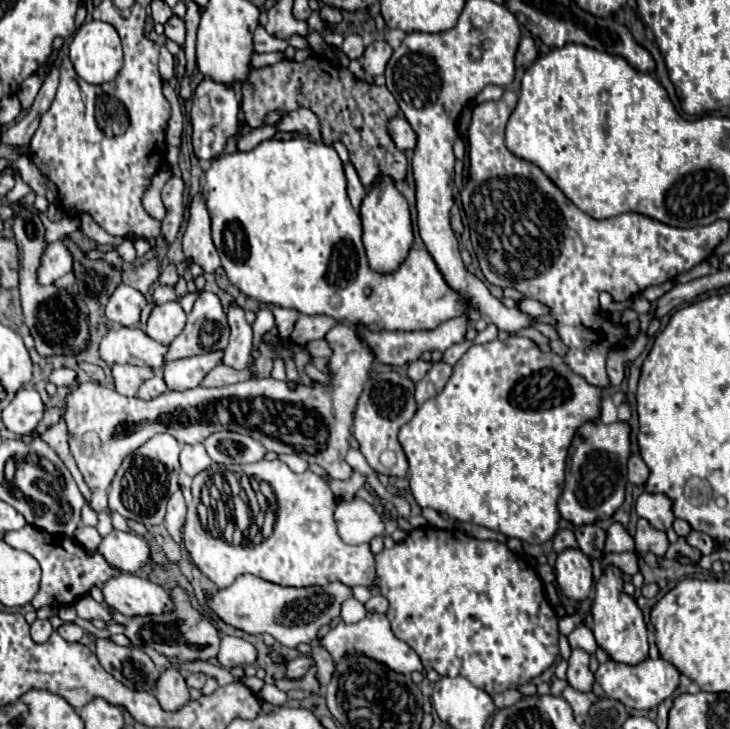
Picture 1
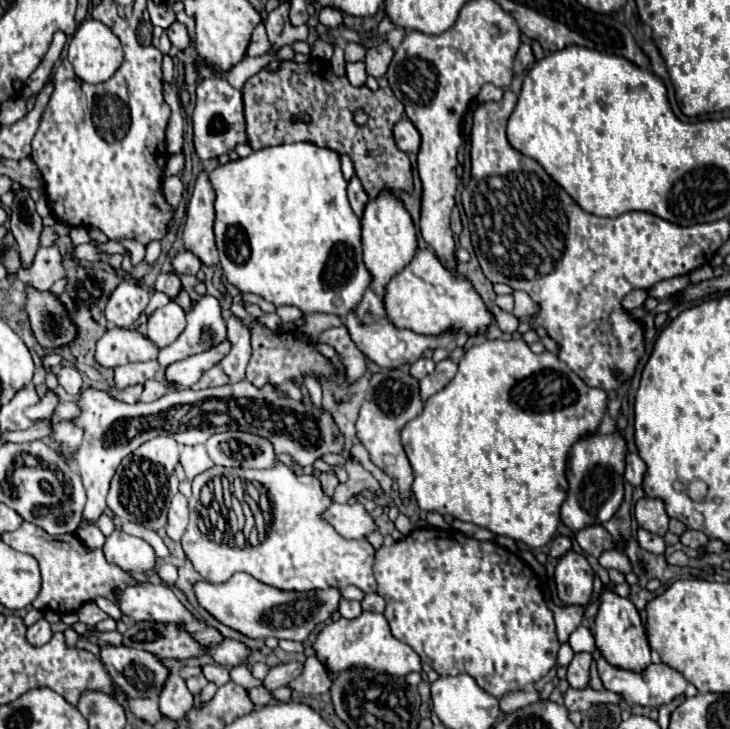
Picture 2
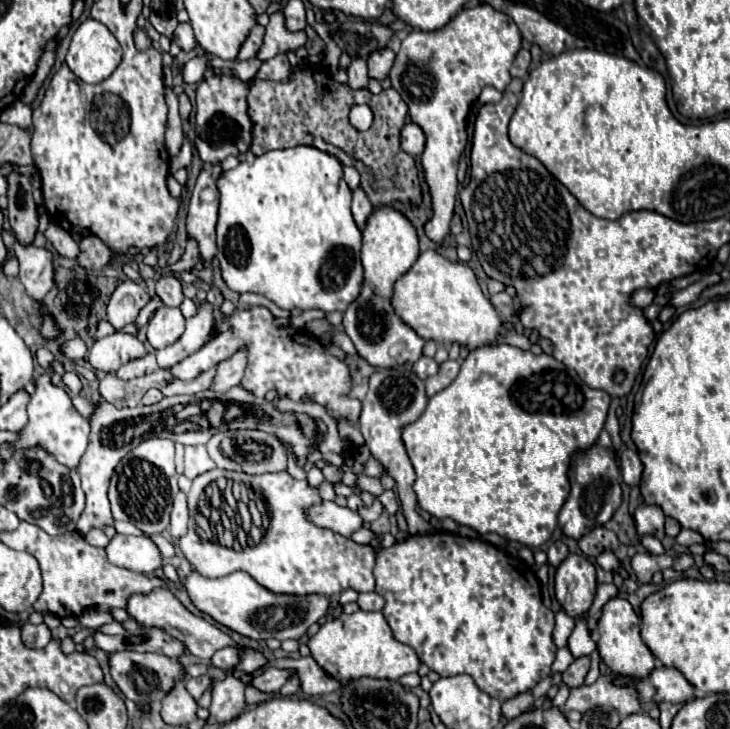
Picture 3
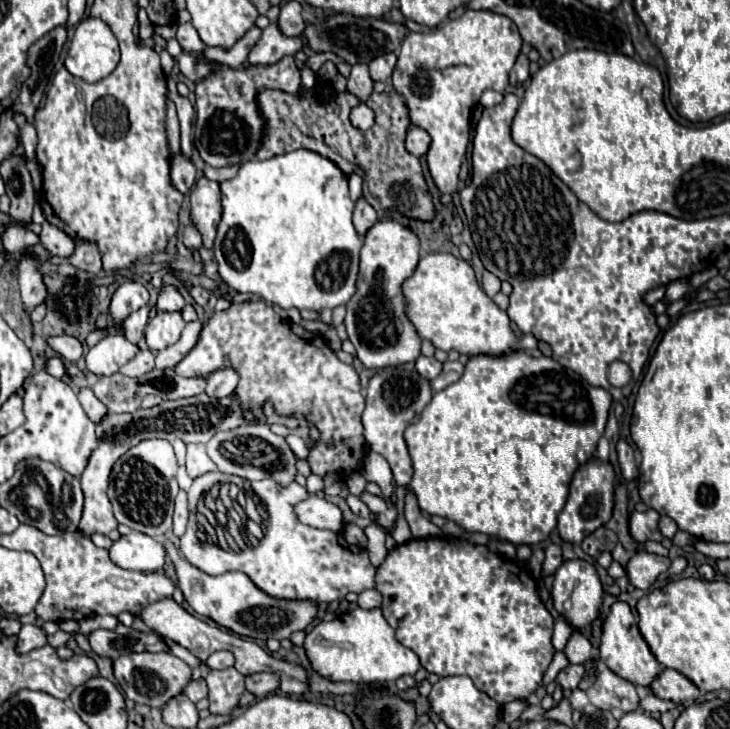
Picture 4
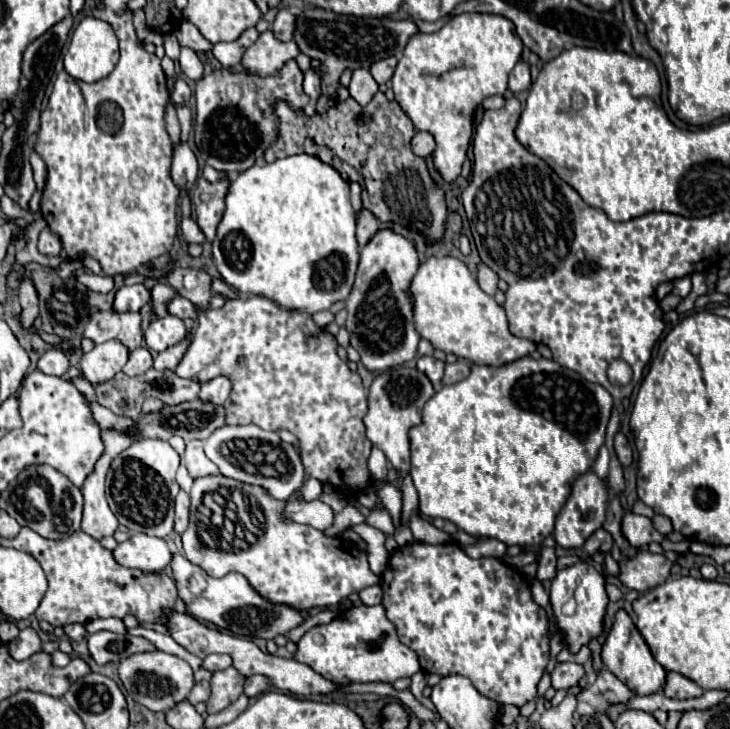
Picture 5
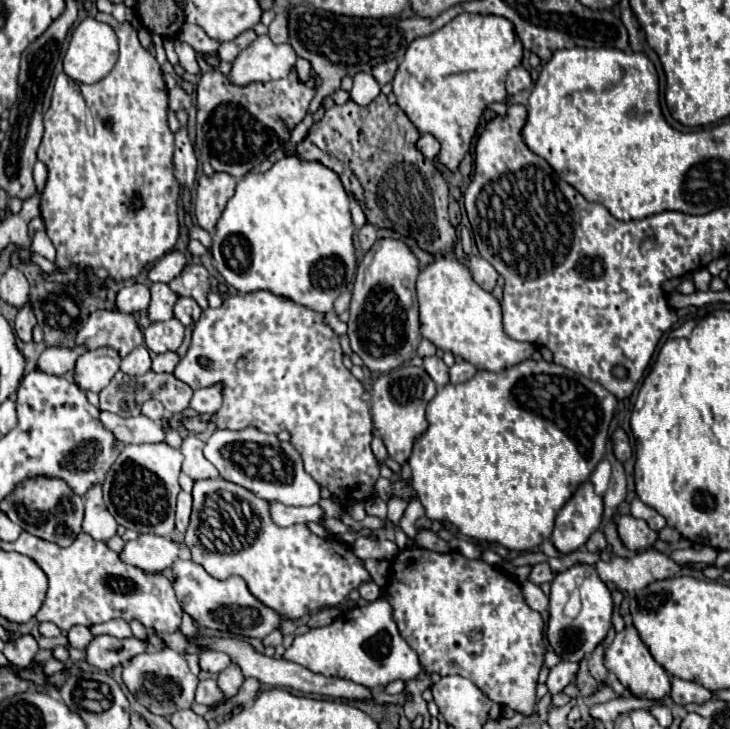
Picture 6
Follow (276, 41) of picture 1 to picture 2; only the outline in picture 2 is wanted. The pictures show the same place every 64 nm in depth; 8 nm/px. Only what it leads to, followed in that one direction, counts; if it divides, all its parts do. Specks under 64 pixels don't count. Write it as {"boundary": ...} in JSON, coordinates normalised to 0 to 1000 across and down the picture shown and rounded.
{"boundary":[[[353,33],[345,44],[345,55],[342,55],[342,63],[340,63],[340,77],[359,77],[370,69],[373,69],[373,60],[364,49],[364,41],[362,41],[359,33]]]}

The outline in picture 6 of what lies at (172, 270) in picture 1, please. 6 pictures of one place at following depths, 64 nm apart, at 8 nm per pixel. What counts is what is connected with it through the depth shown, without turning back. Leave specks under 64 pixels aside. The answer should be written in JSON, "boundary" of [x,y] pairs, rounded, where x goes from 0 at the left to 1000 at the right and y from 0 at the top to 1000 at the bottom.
{"boundary":[[[244,409],[241,417],[238,417],[238,433],[252,444],[252,447],[260,447],[260,444],[268,444],[268,439],[274,436],[277,425],[274,420],[268,417],[268,412],[263,409]]]}

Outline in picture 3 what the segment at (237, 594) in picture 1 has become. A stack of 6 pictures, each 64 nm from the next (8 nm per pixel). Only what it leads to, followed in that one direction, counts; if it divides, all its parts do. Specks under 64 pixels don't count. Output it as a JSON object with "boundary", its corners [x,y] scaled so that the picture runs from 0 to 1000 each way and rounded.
{"boundary":[[[271,785],[255,790],[255,809],[271,837],[290,845],[296,853],[312,859],[315,864],[348,875],[348,878],[411,878],[427,856],[447,845],[452,834],[452,818],[384,818],[367,812],[337,785],[318,785],[307,793],[279,793]]]}

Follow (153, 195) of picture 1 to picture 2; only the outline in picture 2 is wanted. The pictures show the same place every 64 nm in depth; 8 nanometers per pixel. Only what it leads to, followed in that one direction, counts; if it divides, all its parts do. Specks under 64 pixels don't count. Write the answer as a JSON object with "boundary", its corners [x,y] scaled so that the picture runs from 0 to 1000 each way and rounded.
{"boundary":[[[241,211],[241,214],[233,214],[227,228],[225,228],[225,244],[227,241],[236,241],[236,239],[247,239],[252,230],[252,214],[249,211]]]}

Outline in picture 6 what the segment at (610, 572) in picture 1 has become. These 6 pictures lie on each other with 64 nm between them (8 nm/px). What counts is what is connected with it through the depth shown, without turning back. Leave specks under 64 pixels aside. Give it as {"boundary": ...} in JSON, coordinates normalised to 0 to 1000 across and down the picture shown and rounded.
{"boundary":[[[858,856],[849,867],[844,867],[841,878],[827,894],[827,914],[833,922],[838,922],[866,952],[877,957],[899,957],[910,960],[918,952],[918,925],[893,903],[890,892],[879,883],[871,861],[866,856]]]}

